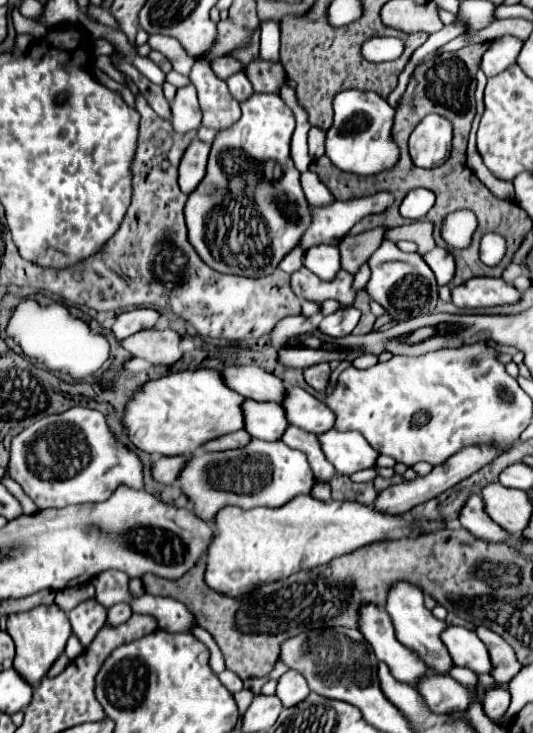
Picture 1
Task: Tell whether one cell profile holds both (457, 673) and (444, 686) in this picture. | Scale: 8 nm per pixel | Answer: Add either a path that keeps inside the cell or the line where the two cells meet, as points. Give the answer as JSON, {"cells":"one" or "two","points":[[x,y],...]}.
{"cells":"two","points":[[449,675],[452,678],[454,678],[454,680],[460,682],[460,684],[470,687],[471,689],[475,689],[475,687],[478,687],[479,685]]}

